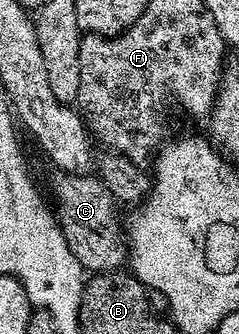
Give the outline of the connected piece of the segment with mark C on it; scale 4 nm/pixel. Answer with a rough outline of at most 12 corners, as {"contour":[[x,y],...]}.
{"contour":[[65,172],[53,212],[79,265],[110,274],[129,249],[98,175]]}

